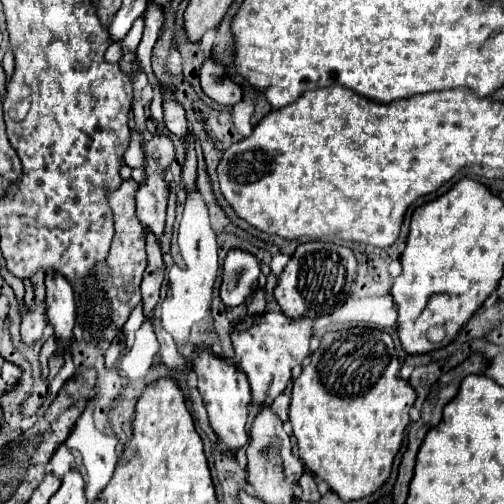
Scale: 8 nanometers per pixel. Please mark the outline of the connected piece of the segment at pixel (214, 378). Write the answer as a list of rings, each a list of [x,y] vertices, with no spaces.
[[[202,352],[194,360],[194,372],[198,376],[198,390],[202,394],[208,420],[220,442],[230,450],[236,452],[248,444],[248,432],[246,432],[246,422],[248,422],[248,406],[250,406],[250,384],[246,380],[246,374],[232,362],[214,356],[212,352]]]

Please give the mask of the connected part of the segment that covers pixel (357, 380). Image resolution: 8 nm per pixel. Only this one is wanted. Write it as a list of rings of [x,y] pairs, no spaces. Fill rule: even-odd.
[[[352,328],[326,334],[302,374],[294,380],[290,422],[298,440],[298,456],[304,466],[316,478],[324,480],[344,502],[374,494],[390,478],[394,456],[400,450],[404,430],[410,424],[408,410],[416,400],[414,388],[398,376],[398,370],[400,362],[390,334],[368,328]]]

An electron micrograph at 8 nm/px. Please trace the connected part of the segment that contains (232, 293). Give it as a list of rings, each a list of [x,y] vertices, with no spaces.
[[[230,250],[226,254],[224,266],[222,266],[222,286],[220,286],[220,298],[222,302],[230,306],[240,306],[246,296],[250,294],[250,286],[260,276],[260,262],[254,254],[246,250]]]

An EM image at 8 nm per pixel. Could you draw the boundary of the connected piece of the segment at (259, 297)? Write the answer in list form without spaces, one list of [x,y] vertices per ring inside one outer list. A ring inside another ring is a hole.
[[[260,288],[260,290],[256,290],[254,292],[254,296],[252,296],[252,300],[250,300],[250,304],[248,304],[248,314],[264,314],[266,312],[266,304],[268,304],[268,300],[266,300],[266,288]]]

